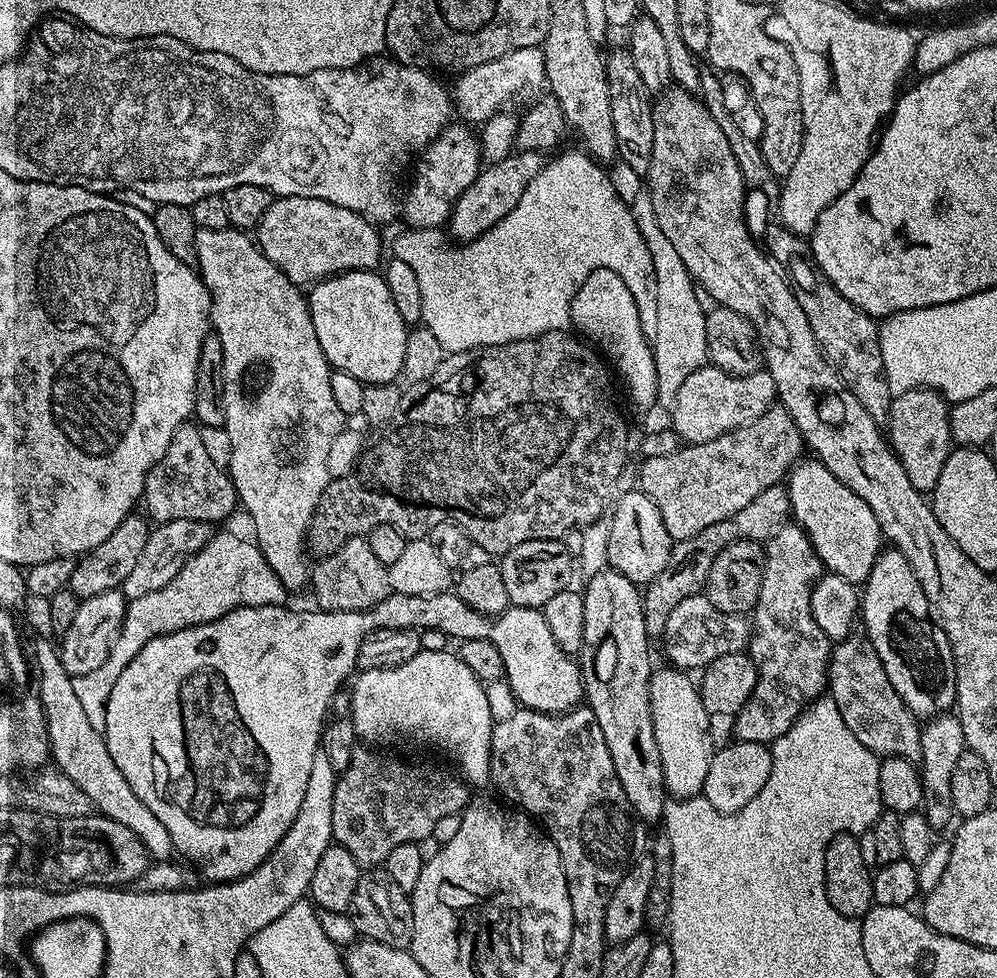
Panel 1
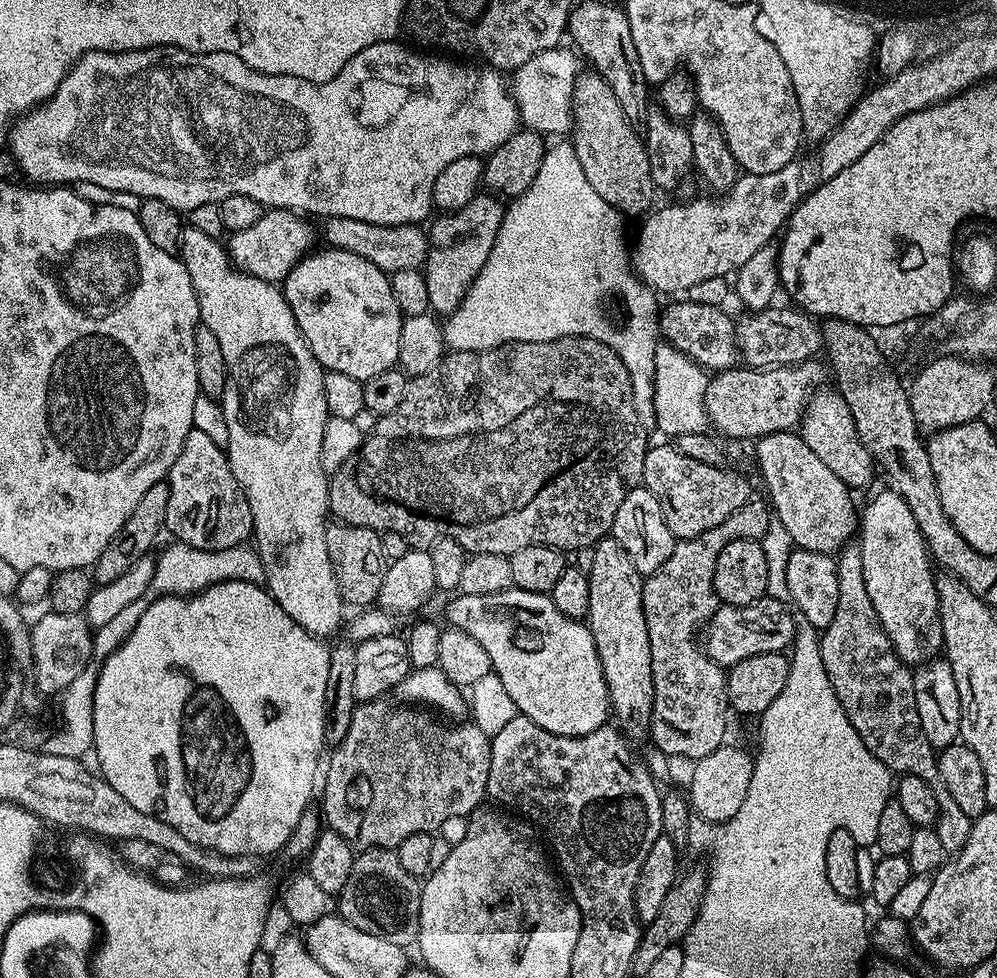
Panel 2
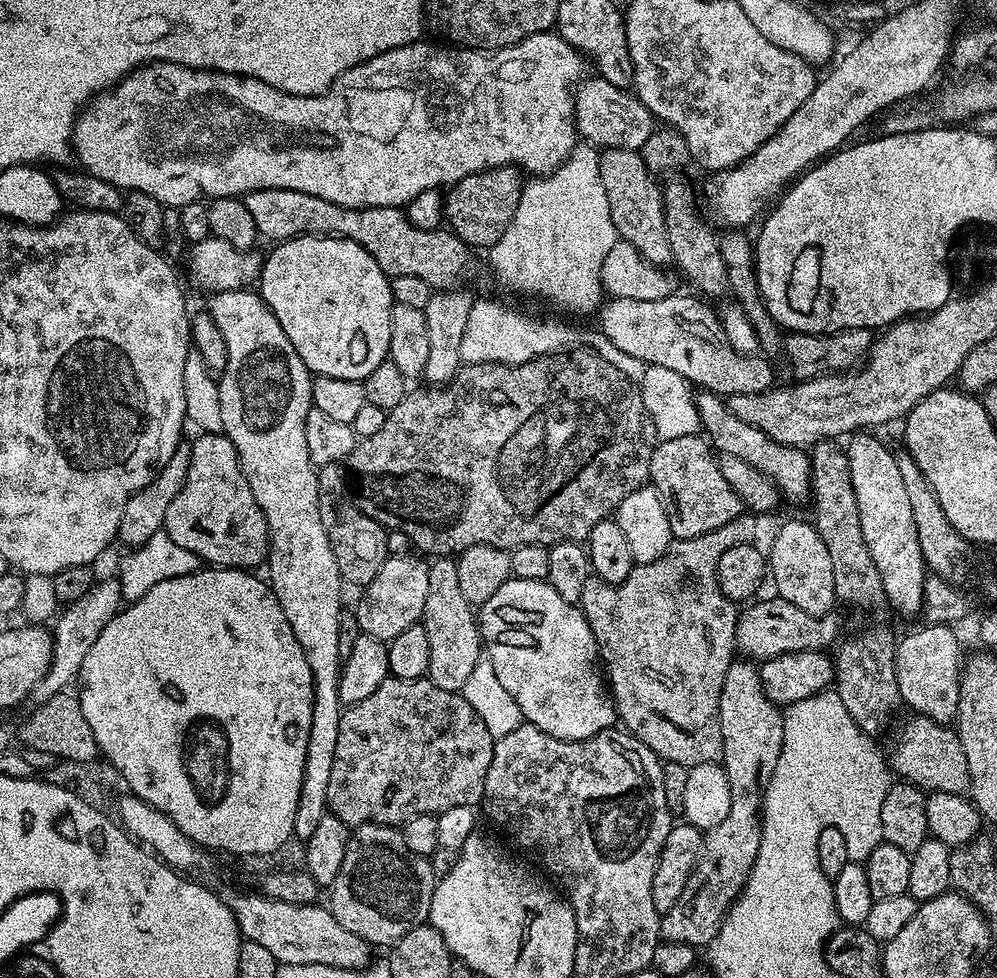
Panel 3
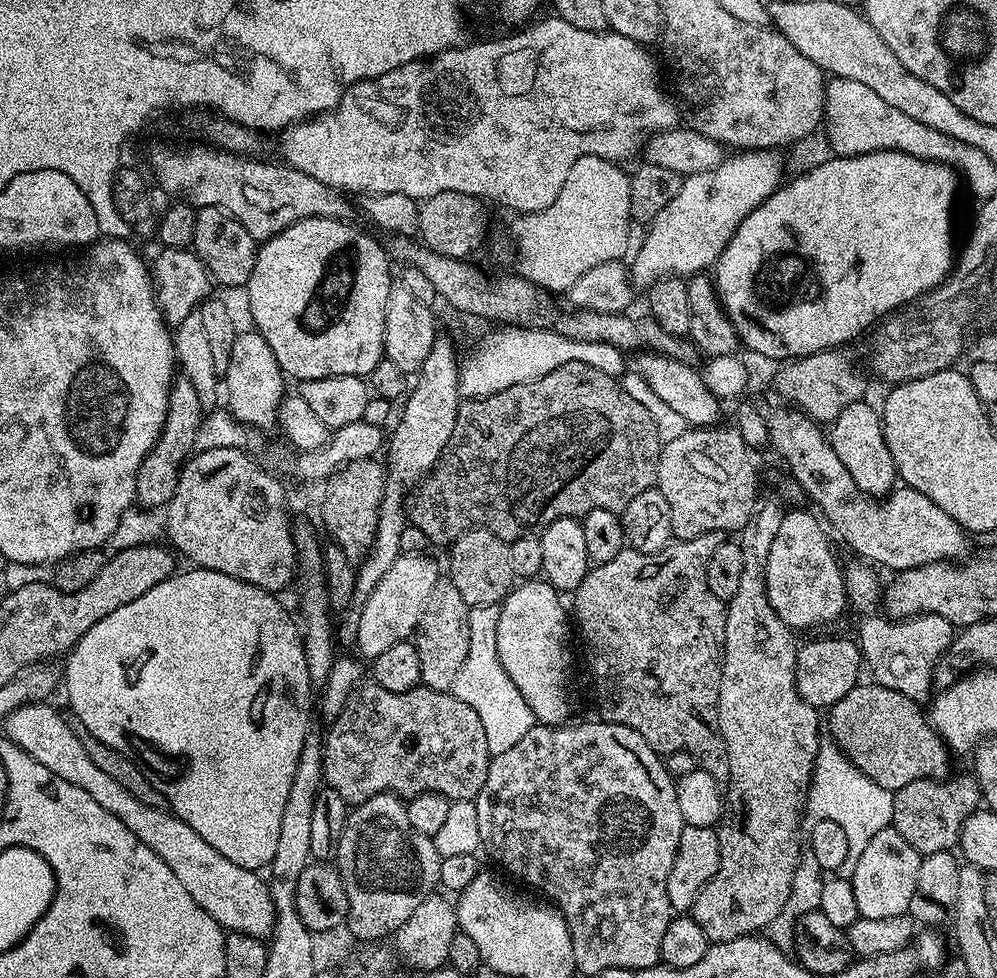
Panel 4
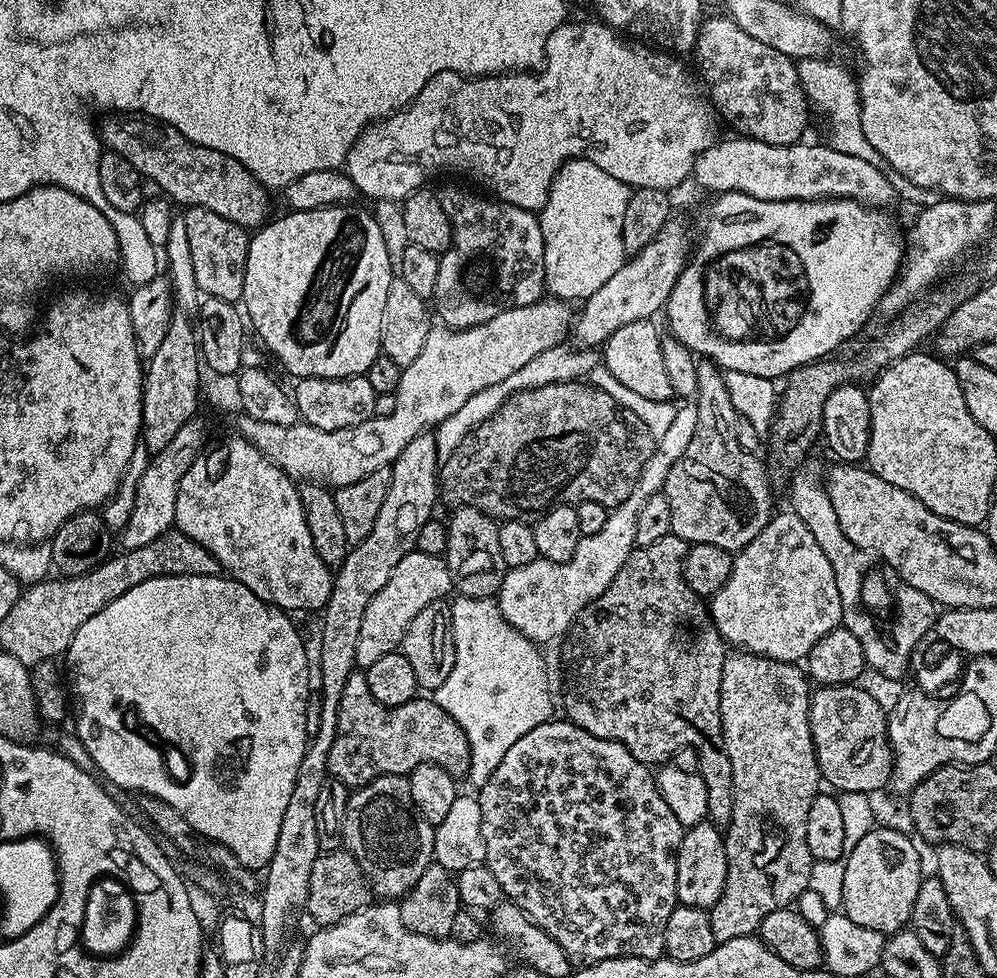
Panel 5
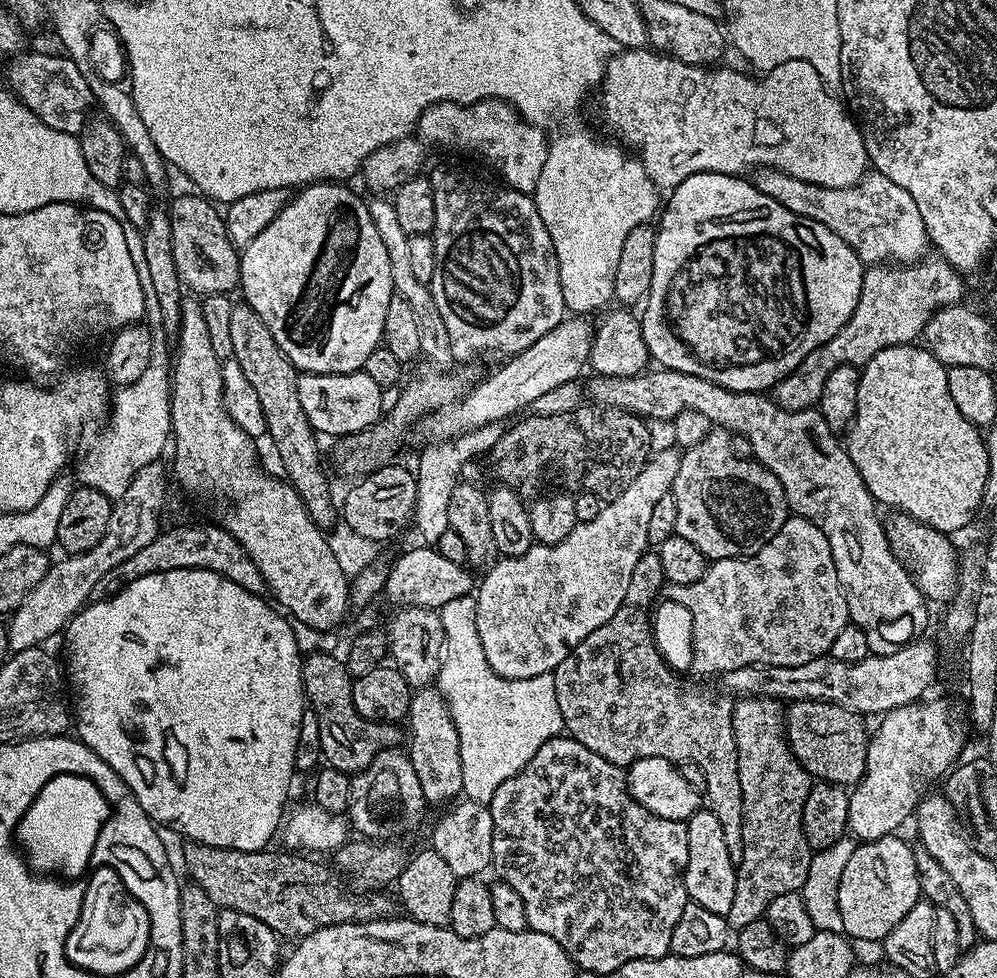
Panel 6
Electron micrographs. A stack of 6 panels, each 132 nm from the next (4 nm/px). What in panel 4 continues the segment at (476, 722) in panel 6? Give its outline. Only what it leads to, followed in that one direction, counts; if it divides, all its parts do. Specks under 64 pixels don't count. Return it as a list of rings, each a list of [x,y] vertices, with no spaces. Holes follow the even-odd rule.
[[[495,604],[469,608],[470,650],[466,650],[466,662],[462,662],[462,670],[458,670],[458,678],[454,678],[451,691],[452,695],[462,698],[466,706],[477,712],[482,730],[486,730],[486,746],[492,756],[506,754],[506,750],[522,742],[522,738],[526,738],[528,731],[537,723],[530,706],[526,706],[526,698],[522,698],[518,686],[510,682],[510,674],[506,674],[498,658],[496,635],[499,613],[500,609]]]

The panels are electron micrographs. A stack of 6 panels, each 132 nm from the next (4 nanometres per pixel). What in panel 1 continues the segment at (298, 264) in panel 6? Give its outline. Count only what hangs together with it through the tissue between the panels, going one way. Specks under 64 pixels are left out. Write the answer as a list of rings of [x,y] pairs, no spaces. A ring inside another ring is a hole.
[[[379,271],[340,272],[337,276],[327,276],[324,280],[316,281],[307,289],[306,299],[310,310],[310,318],[314,322],[314,334],[318,334],[318,346],[322,346],[322,354],[326,354],[329,365],[335,371],[354,374],[354,378],[358,378],[365,386],[369,384],[391,384],[403,373],[404,359],[406,358],[406,338],[410,328],[409,325],[404,323],[402,314],[398,314],[398,309],[394,306],[394,298],[390,298],[390,286],[386,286],[383,275]]]

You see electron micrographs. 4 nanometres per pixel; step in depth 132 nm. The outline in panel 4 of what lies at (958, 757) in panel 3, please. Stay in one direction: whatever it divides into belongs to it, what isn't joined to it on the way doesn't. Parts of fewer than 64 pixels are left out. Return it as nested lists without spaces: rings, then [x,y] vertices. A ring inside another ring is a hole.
[[[875,682],[864,683],[857,683],[856,687],[850,690],[850,694],[846,694],[846,698],[838,698],[838,702],[832,705],[827,713],[826,728],[832,731],[831,739],[836,747],[856,769],[866,774],[866,778],[893,794],[902,790],[902,786],[910,786],[910,782],[945,779],[949,775],[950,749],[932,727],[925,709],[917,701],[906,698],[906,694],[898,694],[898,690],[890,690]]]

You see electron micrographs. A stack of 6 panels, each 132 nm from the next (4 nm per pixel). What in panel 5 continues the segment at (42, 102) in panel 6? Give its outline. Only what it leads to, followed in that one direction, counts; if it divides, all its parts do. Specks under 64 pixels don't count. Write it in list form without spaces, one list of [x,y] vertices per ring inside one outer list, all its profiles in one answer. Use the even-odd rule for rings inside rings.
[[[139,114],[105,116],[108,117],[98,124],[98,135],[103,147],[109,152],[122,154],[122,158],[126,158],[126,162],[130,162],[130,166],[134,166],[134,170],[138,170],[144,178],[157,181],[169,200],[180,206],[214,210],[214,214],[222,214],[222,218],[230,218],[230,222],[242,226],[245,230],[259,229],[269,219],[269,189],[260,184],[259,179],[246,166],[230,155],[222,154],[222,150],[210,150],[206,146],[191,144],[181,132],[174,130],[174,126],[161,120],[154,120],[150,116]]]

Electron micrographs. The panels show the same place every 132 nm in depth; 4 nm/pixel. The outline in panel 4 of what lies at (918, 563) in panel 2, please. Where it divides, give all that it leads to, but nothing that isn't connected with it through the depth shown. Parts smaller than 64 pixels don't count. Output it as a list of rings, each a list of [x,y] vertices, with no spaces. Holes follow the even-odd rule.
[[[868,402],[846,406],[846,410],[842,410],[842,414],[838,414],[838,418],[832,421],[827,437],[834,454],[838,454],[850,478],[854,478],[858,490],[873,498],[883,498],[897,487],[896,467],[886,446],[881,413],[877,409],[875,412]]]

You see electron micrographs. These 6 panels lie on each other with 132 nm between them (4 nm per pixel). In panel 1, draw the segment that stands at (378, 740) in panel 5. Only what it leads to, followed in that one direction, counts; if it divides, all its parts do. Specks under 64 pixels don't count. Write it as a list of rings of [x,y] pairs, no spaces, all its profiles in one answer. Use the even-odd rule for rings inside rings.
[[[368,746],[357,747],[350,758],[350,766],[339,773],[334,786],[334,814],[332,815],[332,839],[341,844],[360,864],[361,869],[372,870],[383,865],[397,846],[418,844],[432,835],[434,826],[442,818],[460,816],[470,799],[469,785],[455,771],[435,768],[432,764],[403,764],[396,756],[383,756],[383,751]]]

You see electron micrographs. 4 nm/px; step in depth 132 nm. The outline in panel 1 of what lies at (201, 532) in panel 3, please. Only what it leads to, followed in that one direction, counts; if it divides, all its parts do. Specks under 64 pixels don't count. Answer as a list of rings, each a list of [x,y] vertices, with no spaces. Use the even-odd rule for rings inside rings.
[[[195,423],[183,424],[176,431],[166,454],[162,454],[162,458],[149,470],[142,504],[148,507],[147,515],[156,524],[175,520],[201,520],[215,525],[216,520],[226,519],[238,508],[232,477],[225,469],[214,466],[214,461],[207,456],[200,428]]]

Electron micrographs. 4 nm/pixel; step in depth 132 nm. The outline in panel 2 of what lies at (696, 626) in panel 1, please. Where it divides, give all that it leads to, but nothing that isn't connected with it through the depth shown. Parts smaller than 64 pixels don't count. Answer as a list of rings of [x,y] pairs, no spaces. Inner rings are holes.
[[[765,598],[746,606],[724,604],[717,607],[716,613],[708,619],[702,629],[704,655],[727,670],[732,665],[742,662],[742,658],[754,658],[758,654],[784,652],[791,649],[792,642],[796,638],[798,624],[797,621],[792,621],[793,613],[789,605],[783,599],[781,600]]]

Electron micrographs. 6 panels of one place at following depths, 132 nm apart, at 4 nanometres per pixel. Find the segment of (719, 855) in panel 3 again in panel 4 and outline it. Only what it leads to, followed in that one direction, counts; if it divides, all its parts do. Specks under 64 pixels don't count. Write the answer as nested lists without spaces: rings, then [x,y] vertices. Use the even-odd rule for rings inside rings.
[[[761,499],[755,510],[750,514],[750,522],[746,522],[746,526],[742,526],[742,530],[738,534],[738,543],[742,550],[742,579],[738,582],[738,591],[734,593],[734,598],[727,601],[726,604],[728,617],[724,631],[724,654],[720,662],[720,689],[718,690],[716,713],[718,714],[720,733],[728,747],[730,778],[726,785],[726,811],[718,825],[720,865],[714,874],[714,878],[710,878],[710,882],[706,882],[706,886],[702,886],[698,898],[694,898],[694,906],[690,909],[692,920],[698,922],[698,926],[702,926],[702,934],[706,934],[706,938],[713,944],[733,940],[739,936],[751,936],[759,933],[764,930],[760,928],[766,927],[772,919],[775,921],[779,917],[780,911],[784,909],[784,903],[788,900],[794,882],[796,865],[802,856],[802,851],[800,852],[799,846],[796,845],[796,831],[800,828],[800,812],[802,816],[802,793],[808,787],[808,781],[812,774],[812,764],[816,761],[816,752],[822,743],[822,737],[819,734],[820,728],[822,730],[821,713],[810,707],[796,689],[798,640],[792,637],[795,636],[793,629],[788,628],[786,622],[782,622],[782,618],[778,618],[778,614],[770,606],[770,600],[766,594],[766,562],[770,558],[770,546],[774,546],[774,538],[778,535],[778,526],[782,526],[782,518],[785,513],[785,509],[775,499],[773,500]]]

